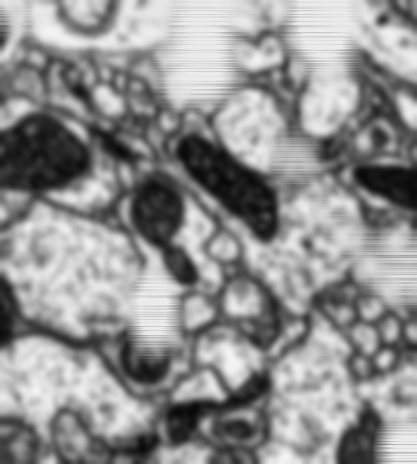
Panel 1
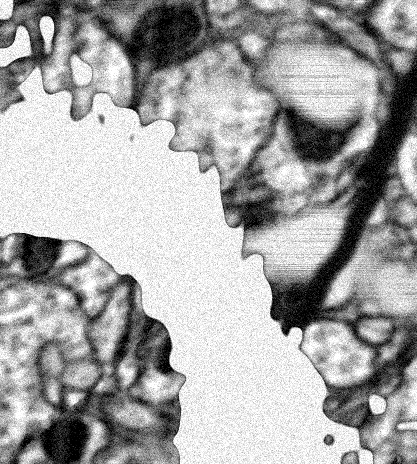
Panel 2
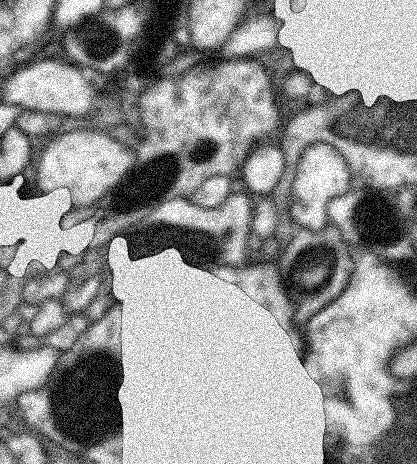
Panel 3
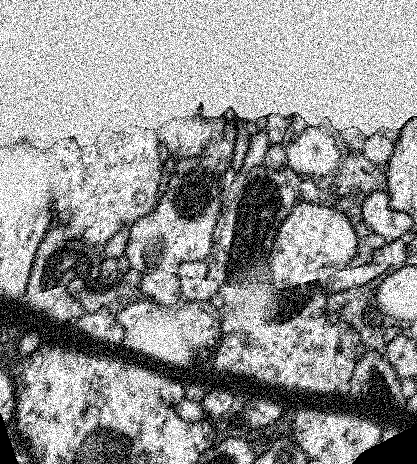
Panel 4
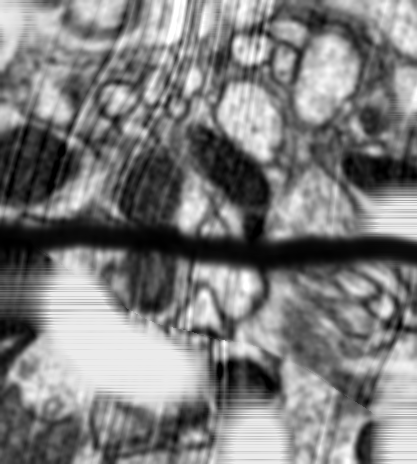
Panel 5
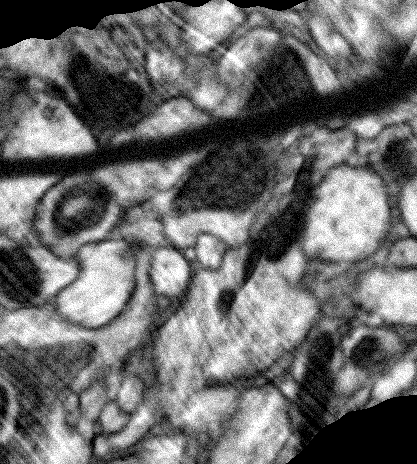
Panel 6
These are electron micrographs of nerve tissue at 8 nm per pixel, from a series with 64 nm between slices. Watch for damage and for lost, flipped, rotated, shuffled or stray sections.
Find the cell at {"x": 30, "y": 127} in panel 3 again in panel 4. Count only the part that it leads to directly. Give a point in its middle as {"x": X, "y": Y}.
{"x": 393, "y": 255}

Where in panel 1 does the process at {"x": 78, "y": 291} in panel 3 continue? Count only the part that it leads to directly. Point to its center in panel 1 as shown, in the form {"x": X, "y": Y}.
{"x": 129, "y": 143}

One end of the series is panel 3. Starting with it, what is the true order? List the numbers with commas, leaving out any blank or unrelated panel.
3, 6, 5, 1, 4, 2

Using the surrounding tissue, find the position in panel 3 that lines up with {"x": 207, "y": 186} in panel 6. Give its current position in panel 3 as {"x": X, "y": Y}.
{"x": 186, "y": 251}

